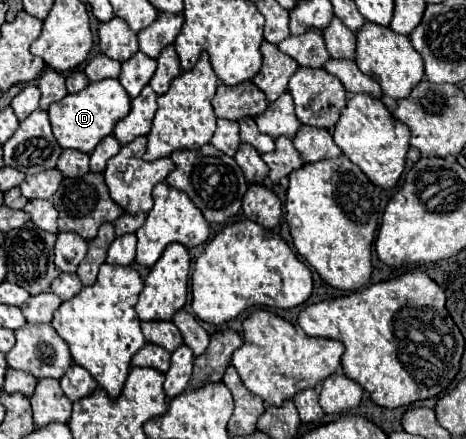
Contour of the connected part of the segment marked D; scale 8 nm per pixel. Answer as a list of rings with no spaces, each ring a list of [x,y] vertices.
[[[106,78],[100,82],[90,82],[82,92],[68,94],[60,102],[50,104],[48,114],[52,122],[52,132],[62,148],[74,148],[82,152],[92,152],[96,144],[112,134],[114,124],[130,112],[130,96],[116,78]]]

